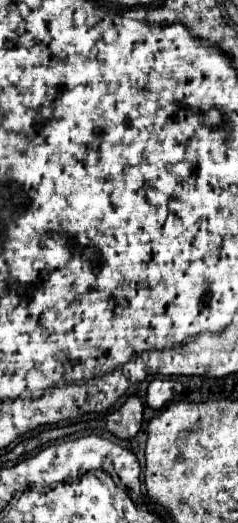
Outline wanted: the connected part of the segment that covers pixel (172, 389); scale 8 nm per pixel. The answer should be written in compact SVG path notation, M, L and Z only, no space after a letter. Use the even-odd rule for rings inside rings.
M156 378L150 382L148 392L146 392L146 404L154 410L164 408L176 394L182 392L182 384L176 380L168 378Z

